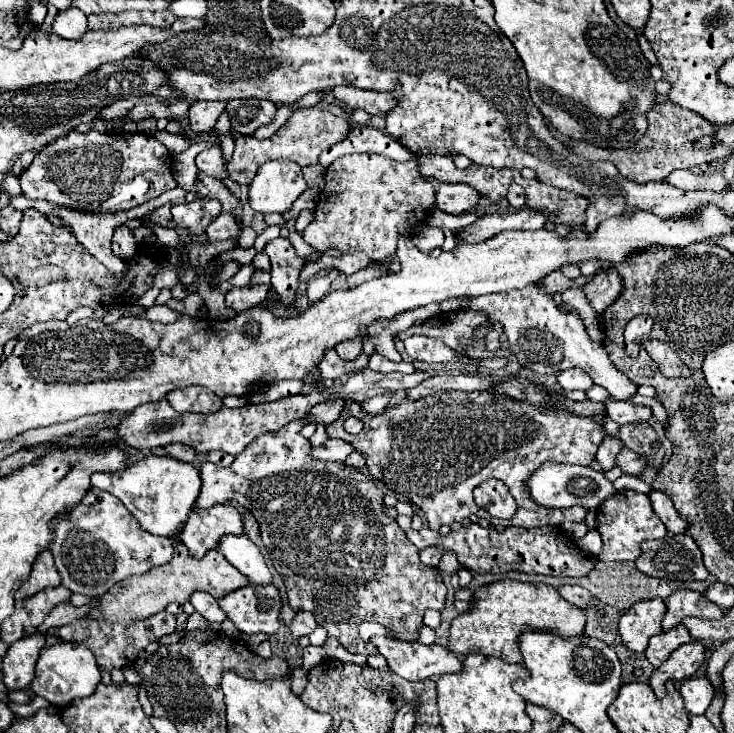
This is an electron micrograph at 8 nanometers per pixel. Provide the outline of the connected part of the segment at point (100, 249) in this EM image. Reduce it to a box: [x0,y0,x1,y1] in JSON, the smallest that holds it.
[10,196,156,272]

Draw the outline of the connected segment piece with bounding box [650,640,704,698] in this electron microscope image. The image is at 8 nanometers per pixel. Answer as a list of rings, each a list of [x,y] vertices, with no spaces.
[[[696,640],[686,642],[680,648],[676,648],[670,654],[670,658],[660,668],[656,668],[650,676],[650,686],[656,694],[656,698],[666,696],[664,684],[668,680],[680,682],[684,678],[690,678],[700,668],[702,662],[704,662],[704,646],[700,642],[696,642]]]

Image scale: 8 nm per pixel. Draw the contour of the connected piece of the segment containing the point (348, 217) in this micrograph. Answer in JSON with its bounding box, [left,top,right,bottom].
[306,154,434,262]

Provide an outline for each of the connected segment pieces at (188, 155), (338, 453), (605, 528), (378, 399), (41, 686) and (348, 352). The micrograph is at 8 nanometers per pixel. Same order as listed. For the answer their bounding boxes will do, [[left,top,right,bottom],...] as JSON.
[[172,141,219,192],[312,438,354,462],[596,490,668,560],[362,394,392,416],[30,640,100,706],[336,340,362,362]]

